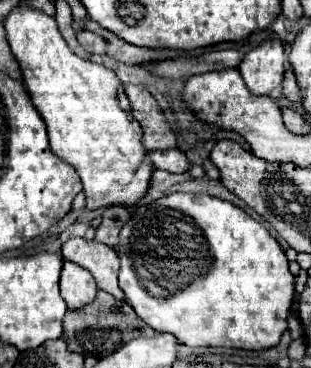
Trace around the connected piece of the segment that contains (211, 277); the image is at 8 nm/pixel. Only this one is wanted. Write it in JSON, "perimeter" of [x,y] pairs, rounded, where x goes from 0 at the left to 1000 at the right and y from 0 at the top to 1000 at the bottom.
{"perimeter":[[[553,522],[521,533],[482,554],[450,554],[418,598],[386,625],[379,658],[379,701],[386,701],[386,783],[405,799],[405,821],[431,837],[431,848],[502,902],[547,902],[572,918],[579,935],[598,940],[727,940],[727,946],[778,946],[778,951],[849,951],[875,946],[900,929],[907,902],[926,891],[920,864],[939,837],[945,815],[945,750],[926,734],[926,707],[887,647],[862,636],[862,625],[797,587],[778,565],[669,527],[598,527],[598,522]]]}

